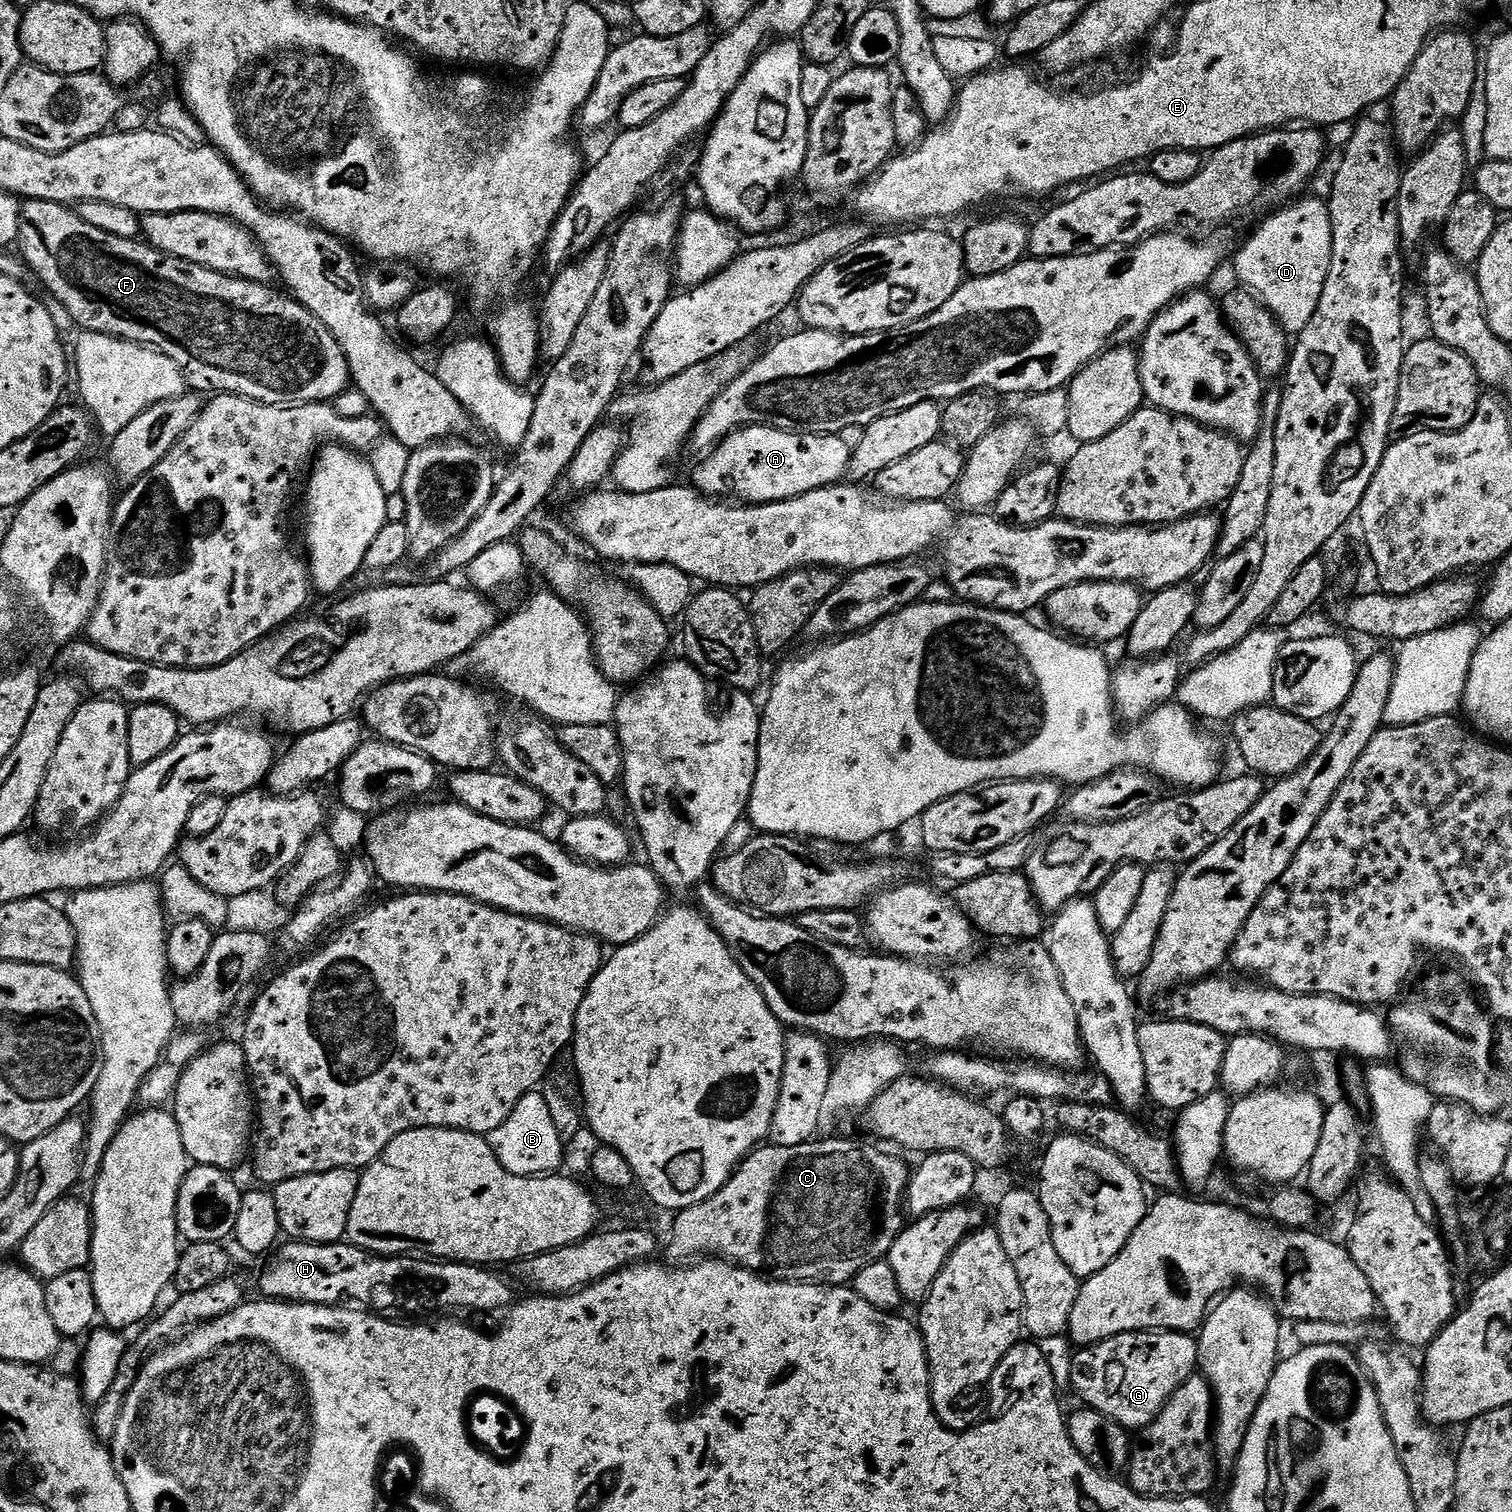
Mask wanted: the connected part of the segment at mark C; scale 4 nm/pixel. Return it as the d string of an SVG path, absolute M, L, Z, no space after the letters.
M813 1138L807 1144L796 1146L778 1146L769 1143L748 1153L740 1163L739 1168L732 1173L718 1190L708 1200L698 1202L694 1206L684 1208L675 1213L672 1219L672 1241L668 1244L667 1259L672 1262L692 1262L697 1258L720 1258L730 1264L739 1264L752 1272L771 1274L778 1280L794 1280L797 1282L823 1282L829 1286L844 1286L855 1281L856 1275L866 1266L876 1260L887 1257L890 1246L896 1241L896 1235L905 1227L906 1220L900 1217L900 1210L905 1207L905 1197L908 1190L910 1168L907 1168L896 1156L887 1156L876 1148L864 1148L860 1140L820 1140Z

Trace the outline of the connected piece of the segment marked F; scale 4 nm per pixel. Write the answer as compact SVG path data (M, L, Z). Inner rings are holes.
M24 200L20 210L20 239L18 241L18 252L22 257L27 271L32 272L38 279L44 283L44 288L49 297L57 299L66 306L70 312L70 318L73 319L75 327L85 332L97 332L113 336L119 340L129 340L131 344L143 344L147 347L156 349L166 358L170 358L175 364L180 365L184 372L184 378L187 387L193 393L205 394L231 394L233 396L245 396L251 400L257 400L263 404L323 404L325 402L335 401L338 394L342 394L350 387L350 373L348 363L342 354L342 346L322 326L306 306L302 306L297 300L292 299L291 295L283 291L275 292L275 287L243 280L237 276L227 276L221 272L210 270L206 266L198 266L194 262L186 262L182 258L167 256L166 253L158 251L147 242L141 242L139 239L127 240L118 238L114 234L106 234L106 230L98 230L94 226L89 226L87 222L82 222L79 211L71 207L46 202L45 200Z

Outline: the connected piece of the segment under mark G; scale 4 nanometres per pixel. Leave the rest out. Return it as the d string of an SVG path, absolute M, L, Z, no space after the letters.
M1127 1332L1112 1336L1101 1344L1090 1348L1080 1348L1072 1360L1072 1388L1081 1405L1093 1408L1095 1412L1106 1414L1129 1430L1139 1430L1150 1426L1154 1418L1166 1406L1168 1399L1194 1375L1198 1365L1196 1336L1186 1332Z

